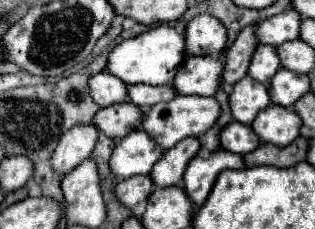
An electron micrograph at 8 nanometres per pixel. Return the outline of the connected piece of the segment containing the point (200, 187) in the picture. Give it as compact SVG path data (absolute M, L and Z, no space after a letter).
M215 150L211 156L195 156L183 174L183 190L195 204L201 206L209 196L221 170L241 168L245 168L243 158L227 150Z

